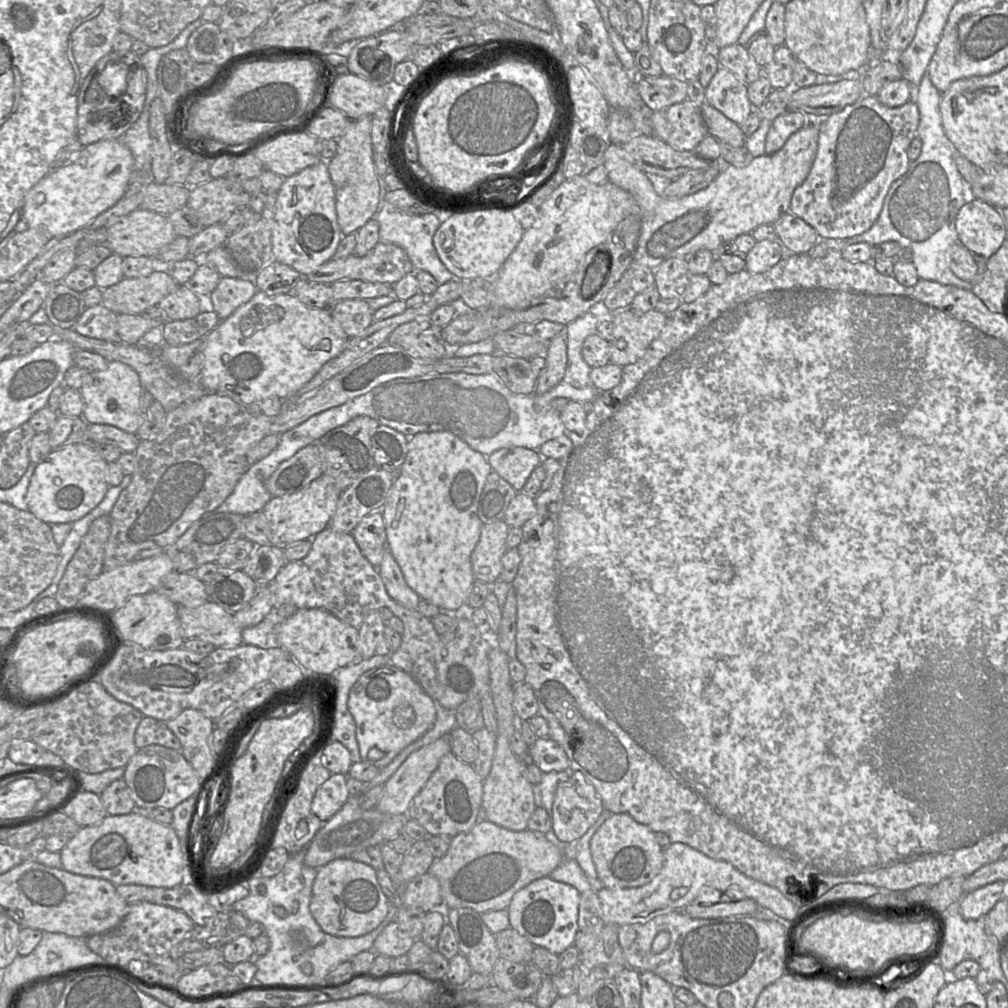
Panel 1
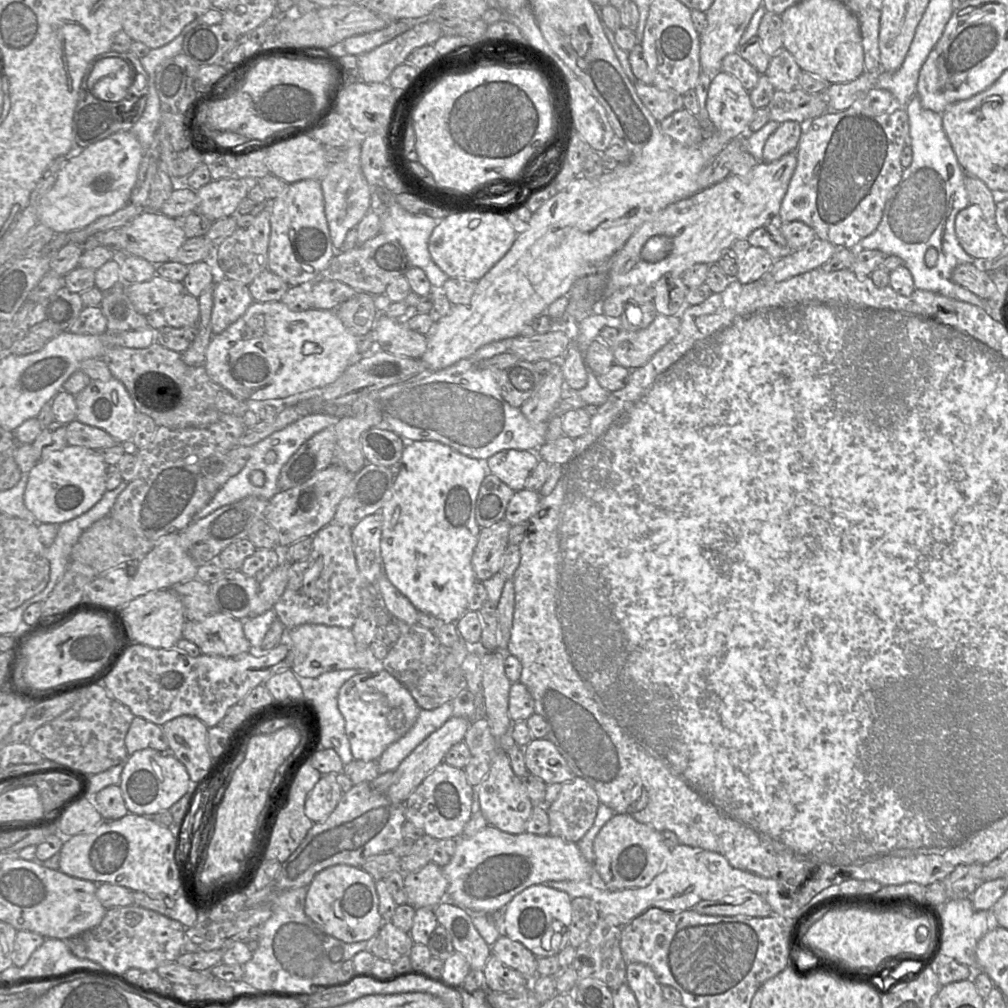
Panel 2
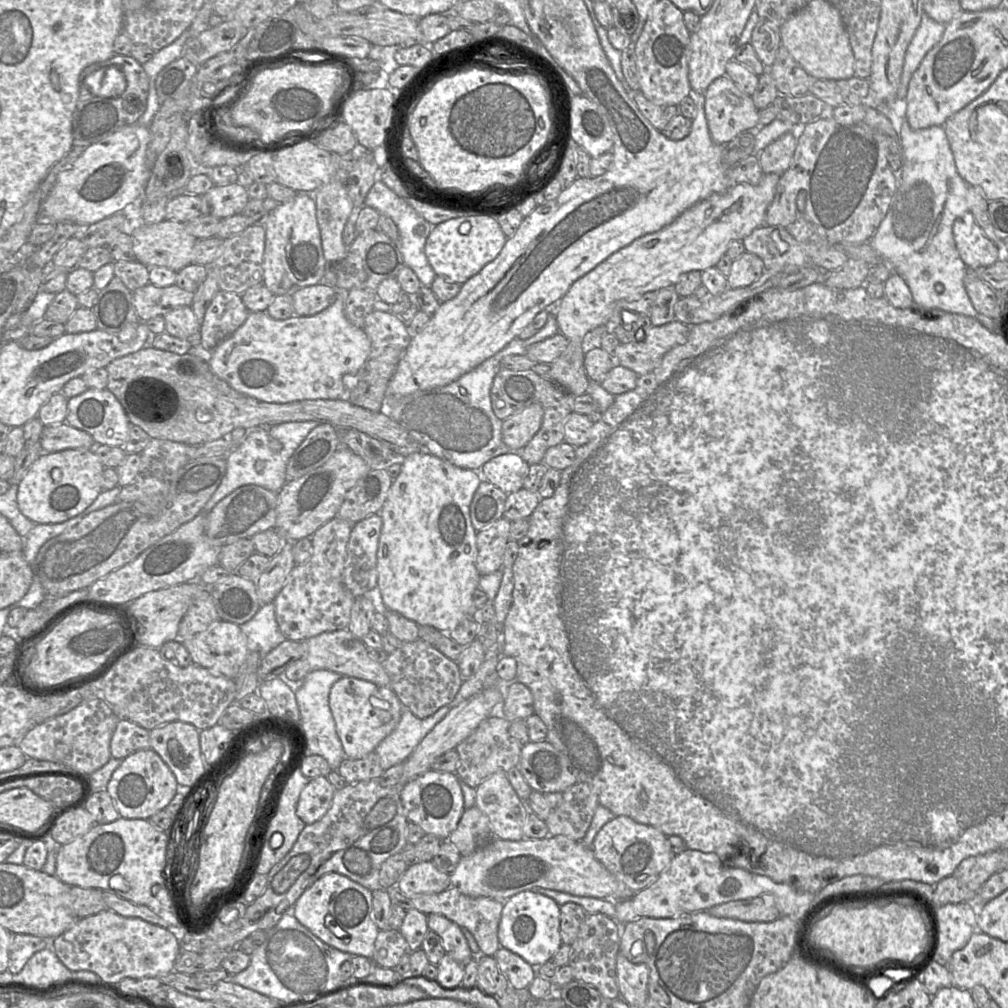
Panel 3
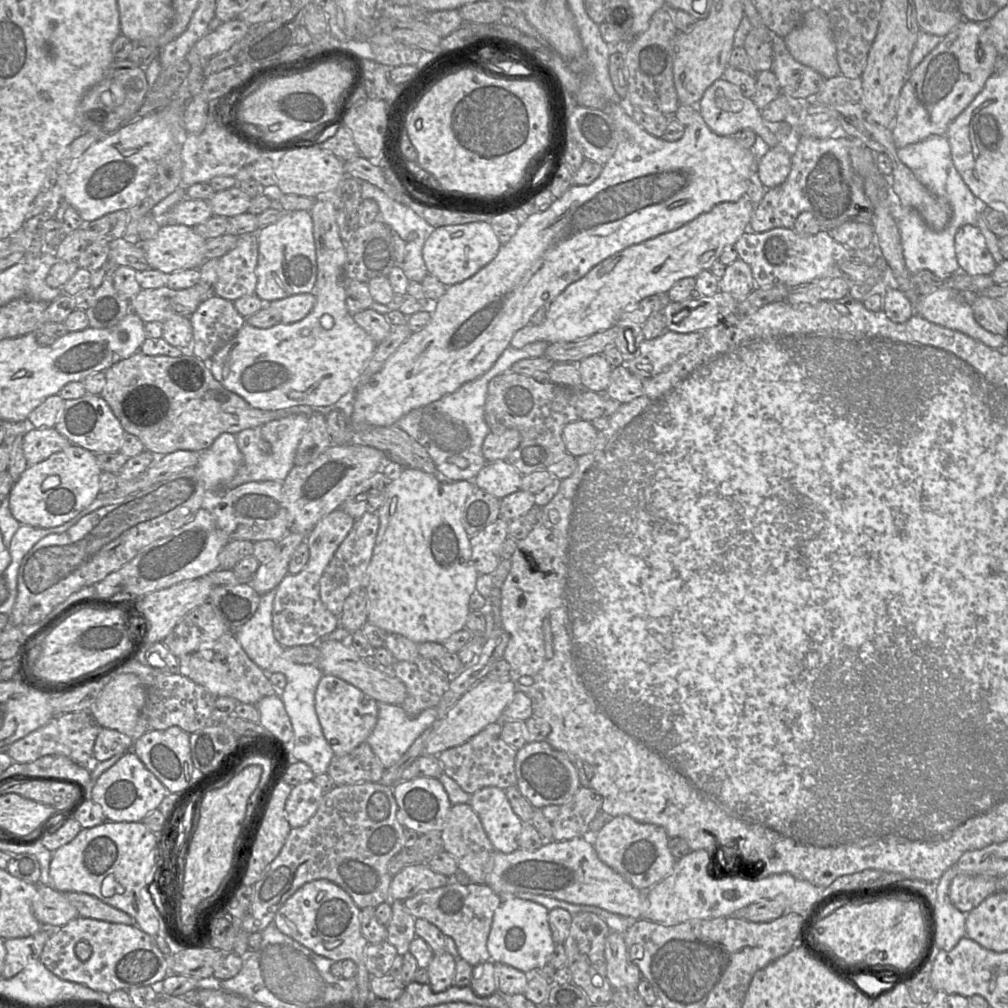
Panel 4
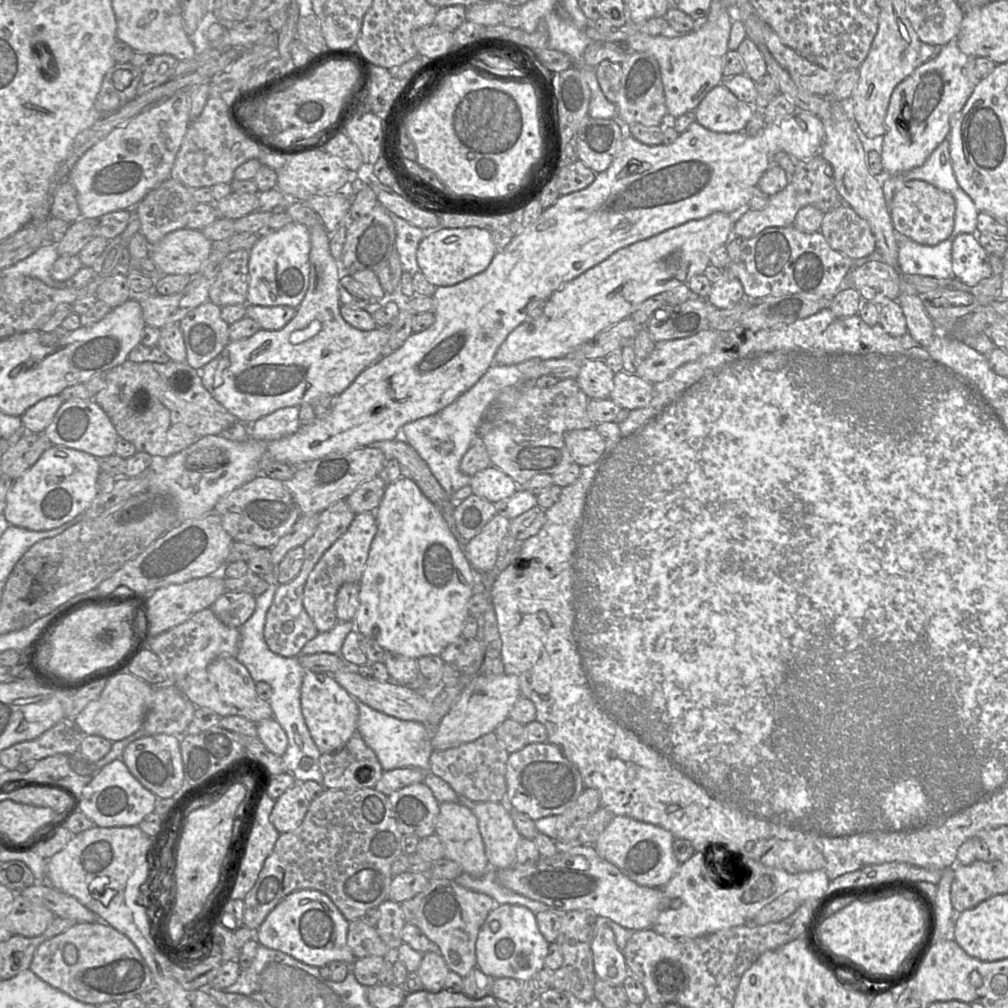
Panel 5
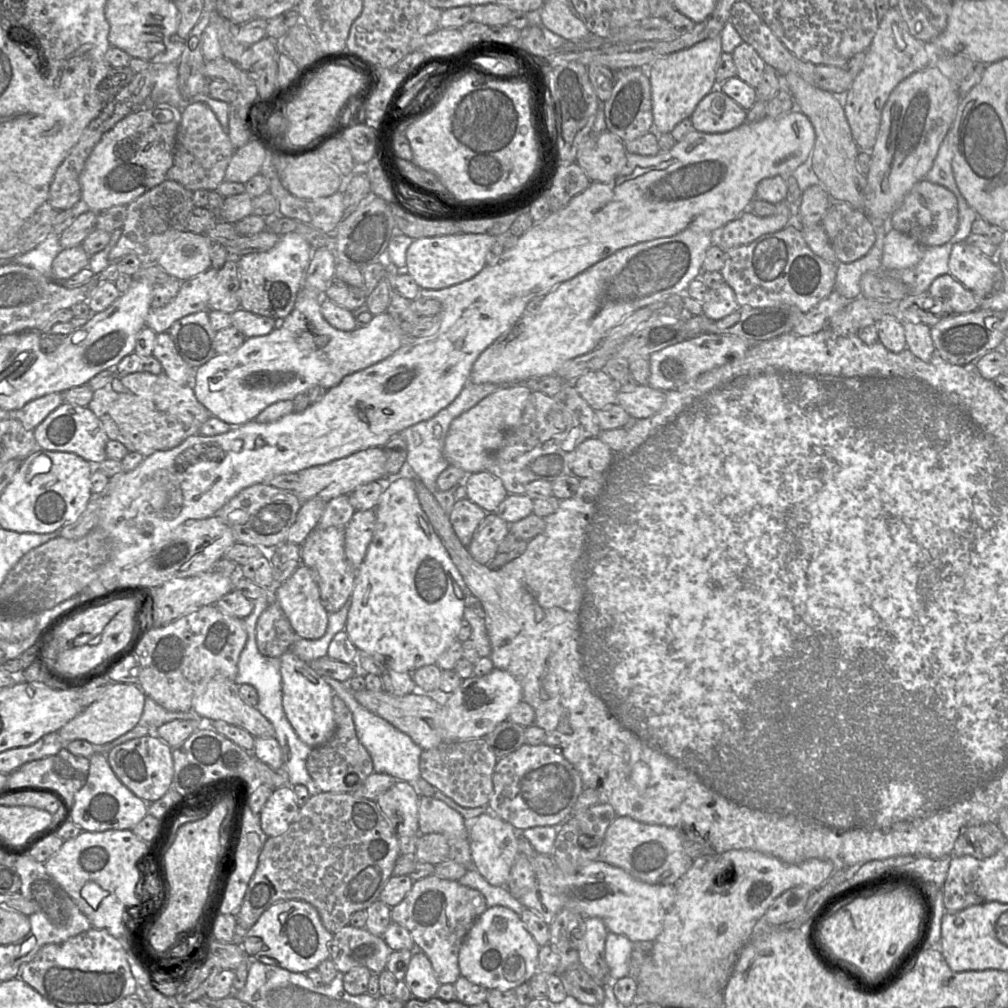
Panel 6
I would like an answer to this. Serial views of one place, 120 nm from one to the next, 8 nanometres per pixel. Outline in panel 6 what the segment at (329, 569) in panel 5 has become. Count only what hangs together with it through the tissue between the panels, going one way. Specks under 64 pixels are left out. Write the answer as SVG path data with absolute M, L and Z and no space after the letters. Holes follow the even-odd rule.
M358 510L344 527L345 555L354 571L358 570L364 560L374 534L375 523L374 510ZM299 565L289 578L274 586L271 597L280 606L299 638L319 639L324 635L329 613L321 602L319 587L308 567Z

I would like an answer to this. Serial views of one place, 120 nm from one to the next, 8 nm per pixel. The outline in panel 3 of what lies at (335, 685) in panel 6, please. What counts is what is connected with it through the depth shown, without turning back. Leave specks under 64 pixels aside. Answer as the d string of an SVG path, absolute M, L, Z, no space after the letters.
M402 704L398 725L375 749L382 768L388 770L392 766L403 764L424 737L450 710L448 704L439 708L433 715L420 719Z

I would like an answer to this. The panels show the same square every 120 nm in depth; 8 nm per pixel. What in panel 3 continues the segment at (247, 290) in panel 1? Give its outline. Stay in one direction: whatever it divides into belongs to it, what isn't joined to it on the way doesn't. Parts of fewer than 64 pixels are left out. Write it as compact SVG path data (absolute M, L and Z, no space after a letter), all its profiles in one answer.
M218 290L199 326L198 349L195 350L201 353L212 351L245 322L249 313L241 295Z

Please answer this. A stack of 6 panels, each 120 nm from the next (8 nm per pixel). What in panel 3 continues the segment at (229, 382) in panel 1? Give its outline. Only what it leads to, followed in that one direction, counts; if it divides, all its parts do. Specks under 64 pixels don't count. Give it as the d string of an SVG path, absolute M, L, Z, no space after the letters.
M337 291L337 298L335 302L323 311L312 316L293 315L292 317L285 320L277 320L272 318L266 311L250 312L245 322L233 334L220 342L212 351L206 353L211 370L217 377L224 380L236 391L257 398L263 402L290 403L301 400L342 399L346 391L345 385L343 383L344 375L359 374L373 353L372 344L365 331L362 328L353 325L345 316L344 307L346 297L347 292Z

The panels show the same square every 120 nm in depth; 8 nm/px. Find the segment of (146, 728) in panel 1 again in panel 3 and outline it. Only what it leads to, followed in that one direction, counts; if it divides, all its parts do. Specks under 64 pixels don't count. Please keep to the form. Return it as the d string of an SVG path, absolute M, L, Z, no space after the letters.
M119 720L110 742L111 757L125 759L150 747L150 731L129 721Z

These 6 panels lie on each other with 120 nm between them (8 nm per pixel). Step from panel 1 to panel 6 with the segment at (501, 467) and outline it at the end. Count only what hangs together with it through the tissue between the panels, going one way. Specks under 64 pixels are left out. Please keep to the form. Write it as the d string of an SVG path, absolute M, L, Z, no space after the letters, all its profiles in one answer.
M487 470L466 475L466 489L466 498L487 513L495 512L508 496L502 480Z

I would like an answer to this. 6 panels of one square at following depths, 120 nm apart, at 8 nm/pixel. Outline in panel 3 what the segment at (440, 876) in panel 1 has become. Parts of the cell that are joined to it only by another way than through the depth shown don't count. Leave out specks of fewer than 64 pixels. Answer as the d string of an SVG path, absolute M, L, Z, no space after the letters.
M563 835L548 836L544 839L520 841L502 840L495 837L468 856L461 857L458 865L450 873L451 887L471 897L489 897L505 902L510 897L534 887L565 892L574 896L610 899L614 902L629 899L635 892L617 880L595 857L592 847L585 846Z

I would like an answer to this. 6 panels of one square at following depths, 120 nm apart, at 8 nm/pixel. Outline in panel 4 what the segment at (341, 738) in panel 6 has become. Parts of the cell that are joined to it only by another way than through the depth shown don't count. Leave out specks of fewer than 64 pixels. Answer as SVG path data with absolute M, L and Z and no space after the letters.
M367 742L361 743L345 756L334 756L327 774L335 786L354 785L363 782L378 783L385 768Z

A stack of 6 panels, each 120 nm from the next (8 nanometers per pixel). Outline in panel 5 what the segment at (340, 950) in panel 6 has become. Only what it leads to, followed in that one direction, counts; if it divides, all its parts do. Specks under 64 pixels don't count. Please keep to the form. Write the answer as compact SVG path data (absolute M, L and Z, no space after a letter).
M361 919L349 922L347 944L356 959L369 956L383 956L385 960L392 963L397 960L396 951L389 950L380 938L376 928L365 924Z

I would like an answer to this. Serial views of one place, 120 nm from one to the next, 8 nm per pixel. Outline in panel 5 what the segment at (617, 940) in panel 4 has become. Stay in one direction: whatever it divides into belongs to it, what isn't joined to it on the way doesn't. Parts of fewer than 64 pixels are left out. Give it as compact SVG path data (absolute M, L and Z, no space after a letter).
M597 917L591 950L597 978L610 985L622 985L630 971L624 953L617 947L614 933L604 918Z

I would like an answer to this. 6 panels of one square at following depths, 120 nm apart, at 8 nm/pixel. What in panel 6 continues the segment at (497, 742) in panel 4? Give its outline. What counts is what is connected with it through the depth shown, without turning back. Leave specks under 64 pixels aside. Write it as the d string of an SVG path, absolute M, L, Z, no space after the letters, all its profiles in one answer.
M485 738L446 742L424 750L420 756L420 777L463 808L487 806L493 793L493 773L498 762Z

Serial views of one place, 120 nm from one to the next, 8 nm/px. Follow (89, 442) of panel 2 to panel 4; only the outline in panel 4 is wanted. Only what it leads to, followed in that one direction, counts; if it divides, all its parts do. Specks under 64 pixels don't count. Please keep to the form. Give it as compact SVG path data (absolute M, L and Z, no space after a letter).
M29 427L23 434L23 451L28 466L37 464L70 445L72 443L55 427Z

